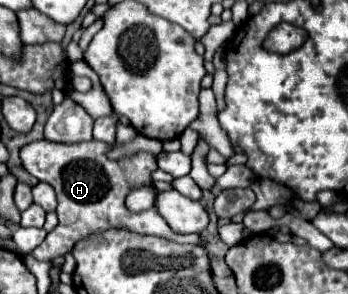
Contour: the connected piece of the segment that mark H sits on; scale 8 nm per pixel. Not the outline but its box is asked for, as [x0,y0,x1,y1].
[21,141,200,261]

